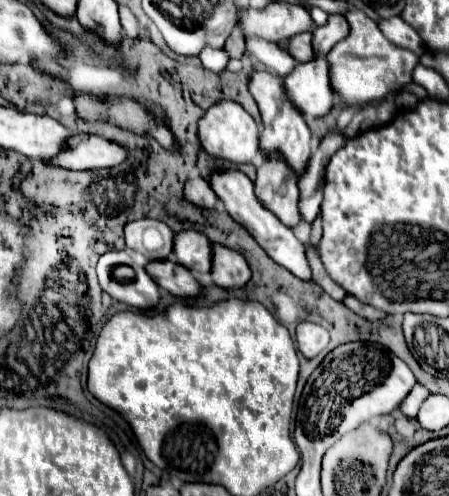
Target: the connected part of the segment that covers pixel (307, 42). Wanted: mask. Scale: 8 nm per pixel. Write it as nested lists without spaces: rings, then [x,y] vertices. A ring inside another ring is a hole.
[[[303,32],[299,36],[289,38],[287,42],[287,52],[291,52],[291,56],[295,56],[299,62],[307,62],[313,58],[313,50],[311,50],[311,32]]]

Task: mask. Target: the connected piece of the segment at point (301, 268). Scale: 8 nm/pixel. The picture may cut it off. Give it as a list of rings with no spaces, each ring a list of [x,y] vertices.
[[[221,168],[217,172],[211,174],[211,186],[215,190],[215,194],[221,198],[223,208],[229,212],[229,216],[239,222],[241,226],[247,228],[247,232],[259,242],[259,246],[281,266],[285,266],[289,272],[293,272],[295,276],[299,276],[301,280],[309,280],[311,278],[311,270],[307,268],[307,258],[305,258],[305,246],[295,238],[293,230],[287,228],[273,212],[269,212],[259,198],[253,192],[253,182],[239,170],[227,170]]]

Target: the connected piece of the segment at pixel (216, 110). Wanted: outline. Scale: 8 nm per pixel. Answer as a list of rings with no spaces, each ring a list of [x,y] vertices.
[[[219,100],[217,104],[213,104],[207,110],[207,114],[199,122],[199,138],[201,138],[201,146],[209,154],[219,156],[219,158],[229,160],[229,162],[237,162],[237,164],[253,162],[253,164],[257,164],[257,158],[261,154],[259,128],[257,128],[255,120],[241,104],[237,104],[233,100]]]

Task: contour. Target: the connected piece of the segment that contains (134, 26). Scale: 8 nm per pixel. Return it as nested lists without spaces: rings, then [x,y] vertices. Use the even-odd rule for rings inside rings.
[[[119,6],[119,16],[121,16],[121,26],[127,32],[127,36],[131,38],[139,38],[139,20],[135,18],[135,14],[127,8],[127,6]]]

